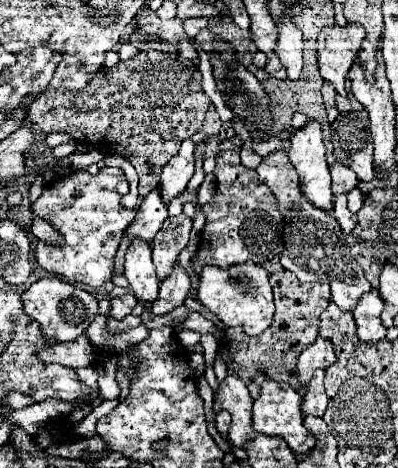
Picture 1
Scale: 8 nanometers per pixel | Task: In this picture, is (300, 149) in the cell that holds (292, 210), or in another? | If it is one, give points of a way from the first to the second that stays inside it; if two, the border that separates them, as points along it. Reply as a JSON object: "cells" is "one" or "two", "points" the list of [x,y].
{"cells":"two","points":[[291,130],[288,157],[298,174],[300,189],[317,208],[332,213]]}

